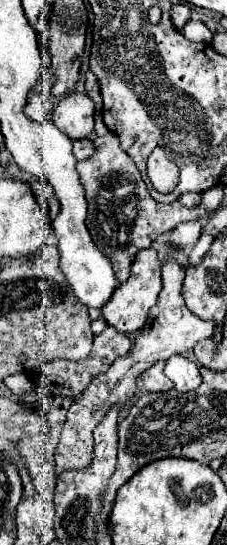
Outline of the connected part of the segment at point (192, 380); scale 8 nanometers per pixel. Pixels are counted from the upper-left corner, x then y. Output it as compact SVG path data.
M172 355L166 361L164 375L174 383L174 389L178 393L194 391L202 383L198 365L194 361L190 361L188 357L184 357L184 355Z

